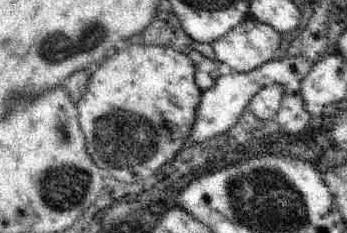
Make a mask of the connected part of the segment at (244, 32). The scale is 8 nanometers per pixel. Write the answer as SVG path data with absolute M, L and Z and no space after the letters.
M249 16L211 45L215 59L246 74L273 60L280 41L278 31Z

